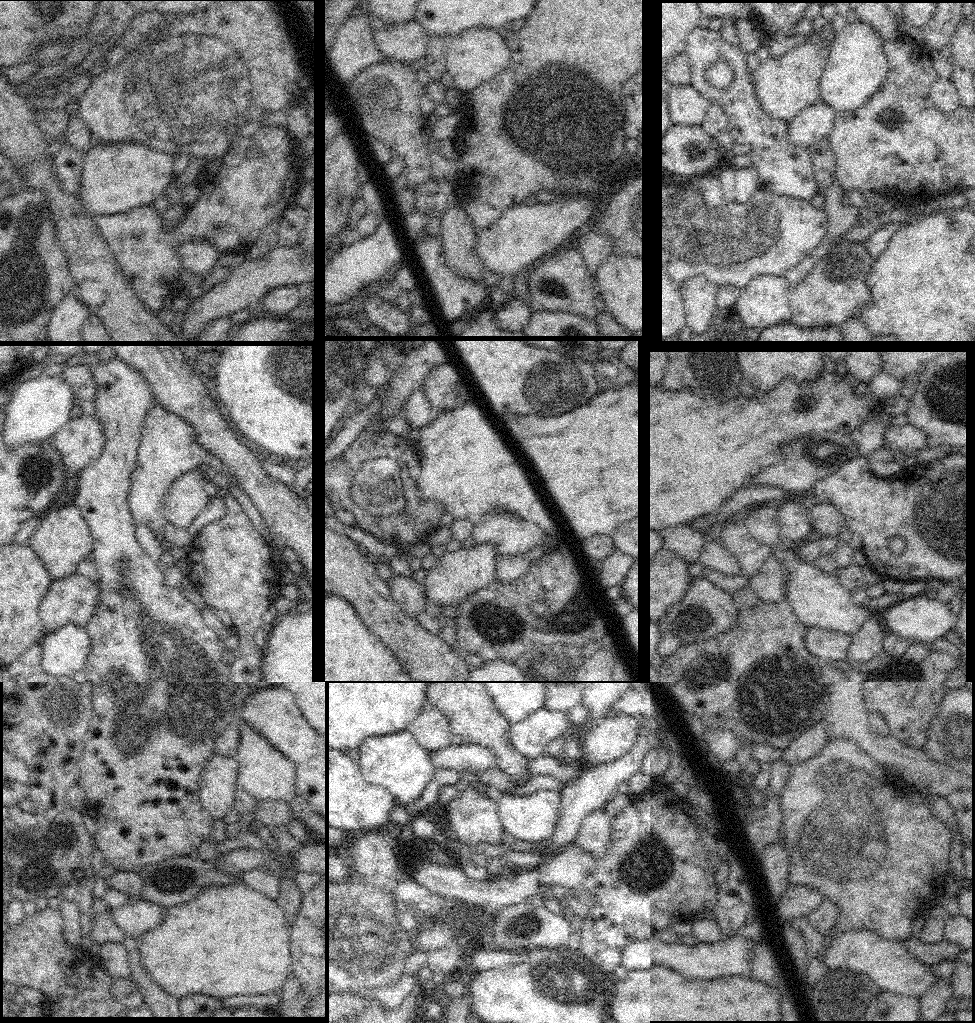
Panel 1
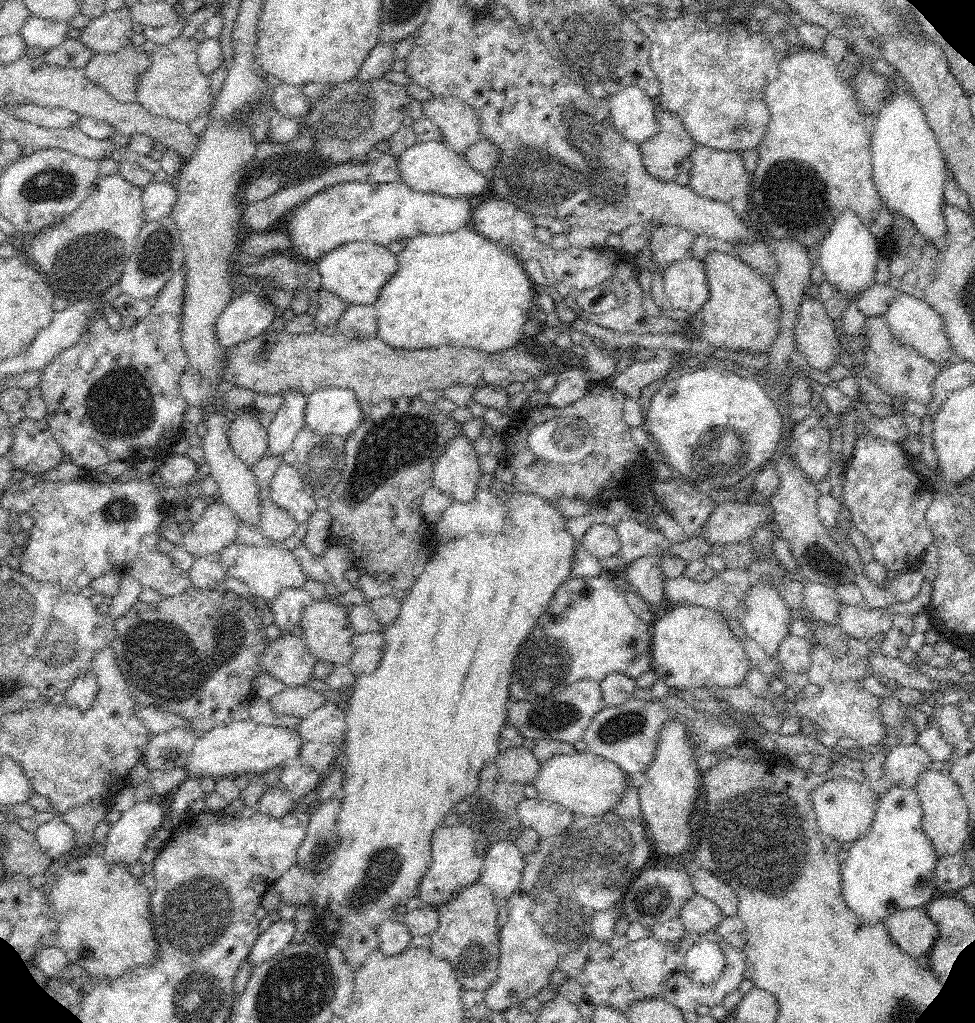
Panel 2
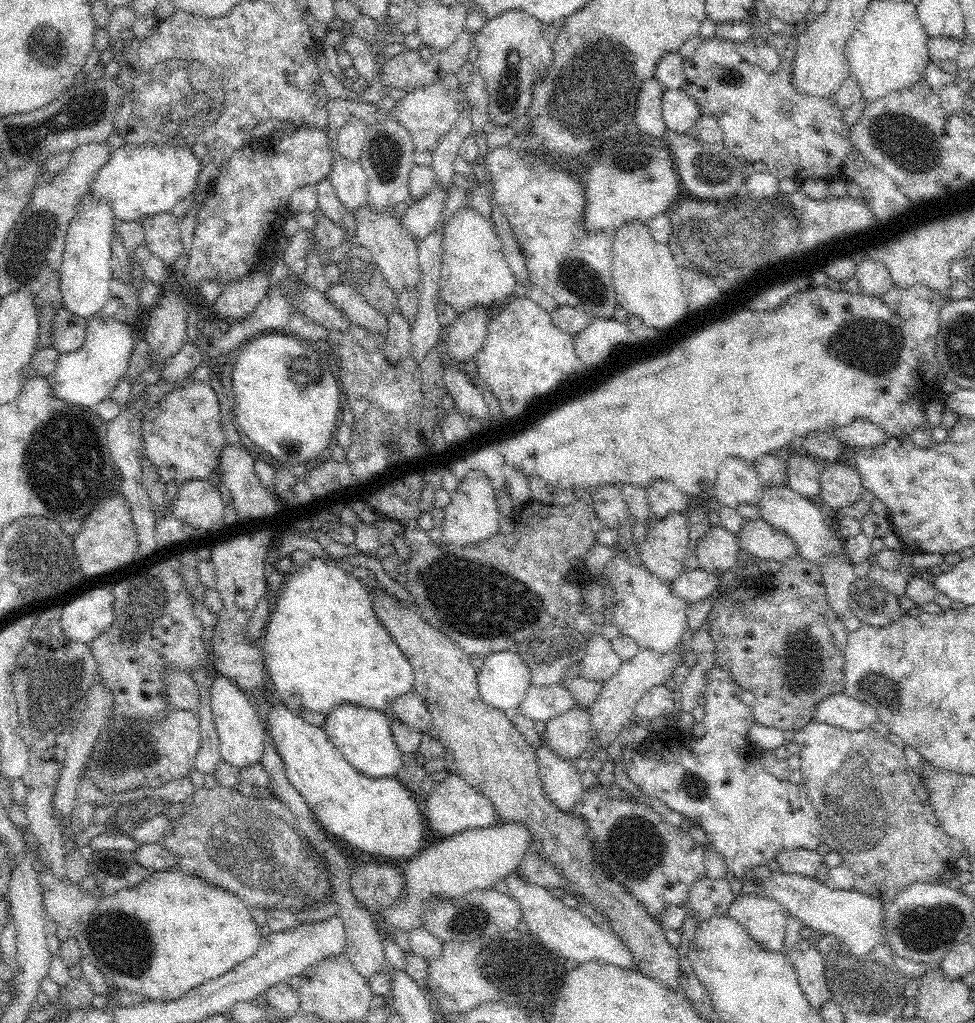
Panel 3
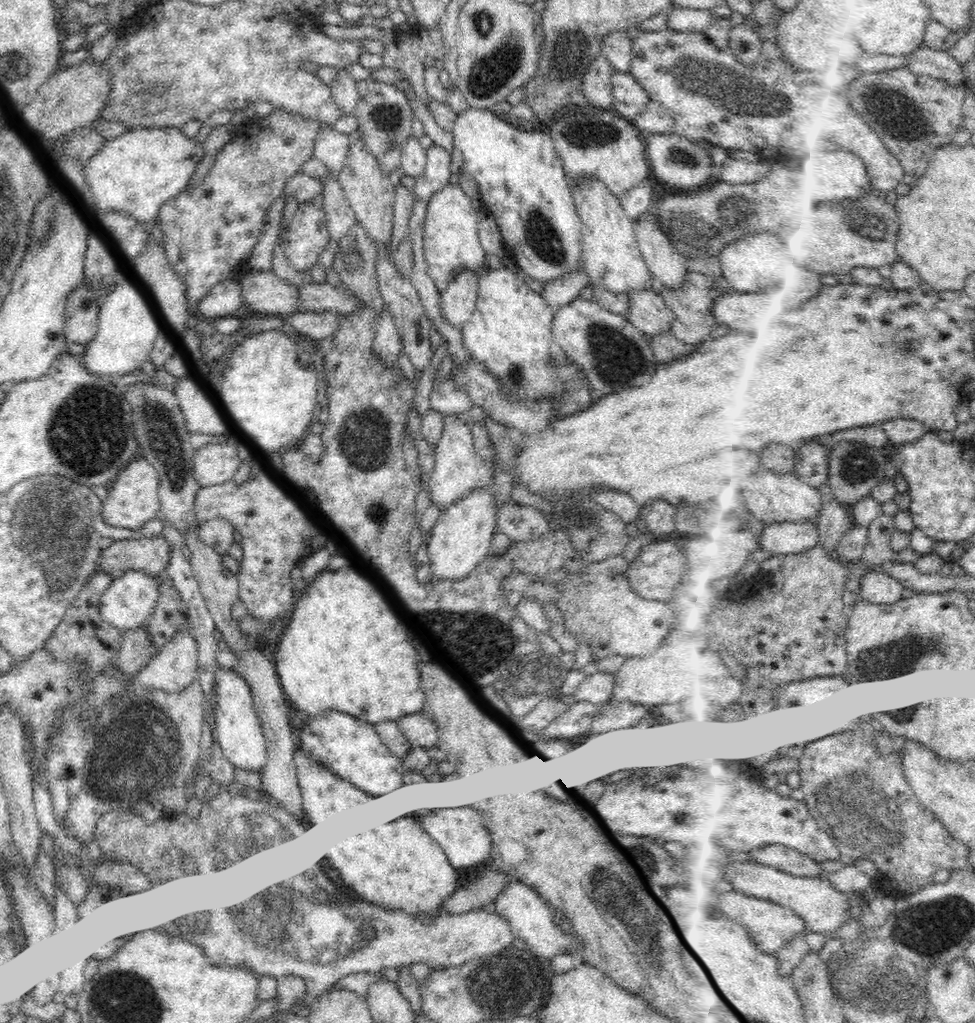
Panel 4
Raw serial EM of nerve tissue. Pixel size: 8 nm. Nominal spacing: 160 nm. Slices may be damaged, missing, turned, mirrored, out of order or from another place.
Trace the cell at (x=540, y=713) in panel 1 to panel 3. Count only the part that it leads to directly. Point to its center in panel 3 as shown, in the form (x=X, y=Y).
(x=541, y=704)

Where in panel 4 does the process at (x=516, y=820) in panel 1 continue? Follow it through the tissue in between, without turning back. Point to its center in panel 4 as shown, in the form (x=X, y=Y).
(x=460, y=830)

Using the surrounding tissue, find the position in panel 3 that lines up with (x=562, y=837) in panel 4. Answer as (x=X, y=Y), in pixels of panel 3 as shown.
(x=554, y=813)

